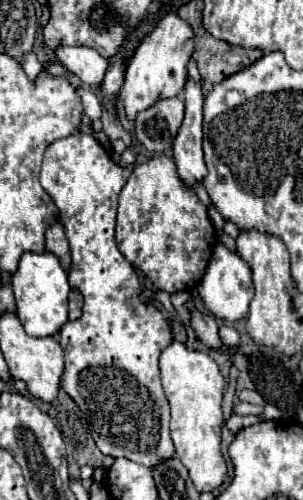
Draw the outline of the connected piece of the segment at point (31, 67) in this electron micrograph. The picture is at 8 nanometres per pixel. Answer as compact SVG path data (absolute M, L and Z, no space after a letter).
M31 52L31 54L27 54L25 56L25 62L23 62L25 66L23 66L23 70L25 70L25 74L27 74L27 78L31 80L31 82L35 82L37 80L37 76L39 76L39 72L43 70L43 66L41 66L41 62L37 60L37 56Z

